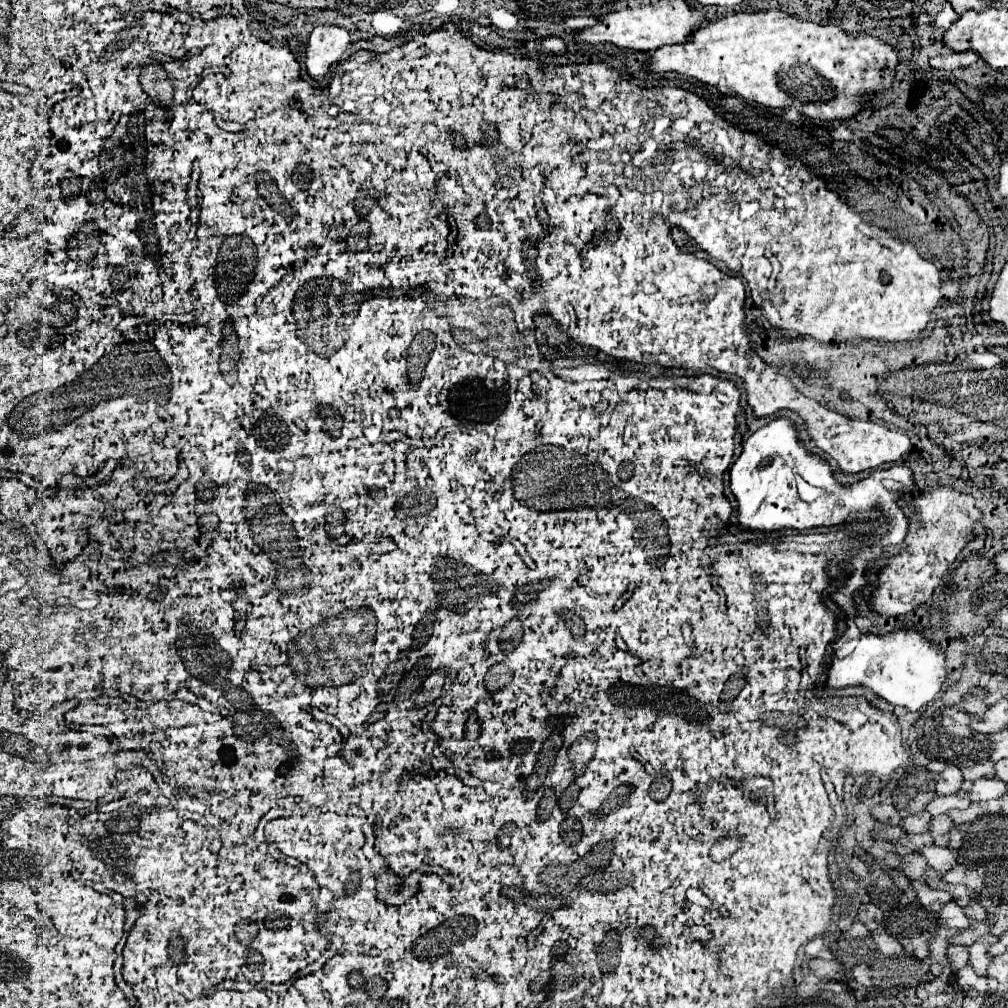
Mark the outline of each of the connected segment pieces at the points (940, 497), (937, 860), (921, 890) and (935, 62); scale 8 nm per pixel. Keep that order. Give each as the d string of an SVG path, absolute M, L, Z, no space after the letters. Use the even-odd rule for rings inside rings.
M936 487L912 503L920 515L922 525L910 533L904 545L888 555L888 563L880 573L880 587L870 597L870 605L882 615L906 615L918 605L926 603L956 555L974 539L974 523L980 521L982 511L976 507L972 495L960 493L954 487Z
M930 845L930 847L924 847L922 851L918 851L926 857L928 865L940 873L946 873L950 871L952 867L958 865L958 855L950 849L950 847L936 847L936 845Z
M916 881L916 883L912 883L912 885L914 885L916 893L918 893L920 903L922 903L924 907L933 907L932 911L938 911L944 907L946 903L950 903L950 901L952 901L952 895L948 895L946 891L932 889L932 887L928 887L928 885L926 885L926 883L922 883L922 881Z
M944 51L938 57L930 59L930 65L936 69L962 69L972 67L980 57L972 55L972 51L964 51L964 55L956 55L956 51Z

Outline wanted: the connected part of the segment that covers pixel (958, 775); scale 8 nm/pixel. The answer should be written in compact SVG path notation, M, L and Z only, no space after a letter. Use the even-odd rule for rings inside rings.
M948 765L948 767L942 771L942 775L940 775L938 783L936 783L936 793L938 793L938 795L952 795L952 793L960 791L962 781L964 781L962 771L960 771L956 765Z

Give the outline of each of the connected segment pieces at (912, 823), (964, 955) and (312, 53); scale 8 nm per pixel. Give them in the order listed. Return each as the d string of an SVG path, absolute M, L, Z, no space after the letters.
M922 811L922 813L916 813L916 815L908 815L902 821L902 829L906 833L926 833L926 831L930 831L930 819L932 819L932 815L928 811Z
M950 945L948 947L948 959L950 959L950 967L954 971L966 967L968 965L968 957L970 957L968 947L964 947L964 945Z
M318 25L308 39L306 59L304 59L310 77L320 81L328 73L330 65L340 61L348 43L350 43L350 35L344 27Z

